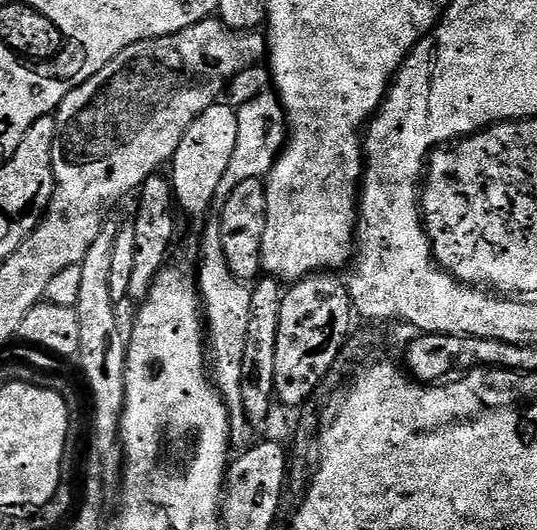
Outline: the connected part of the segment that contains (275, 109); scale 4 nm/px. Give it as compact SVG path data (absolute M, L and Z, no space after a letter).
M269 90L258 94L254 102L246 102L236 109L238 118L238 143L234 146L234 155L230 157L230 166L226 168L222 185L225 193L233 192L242 182L267 177L276 164L276 158L284 150L288 139L288 122L280 97Z

